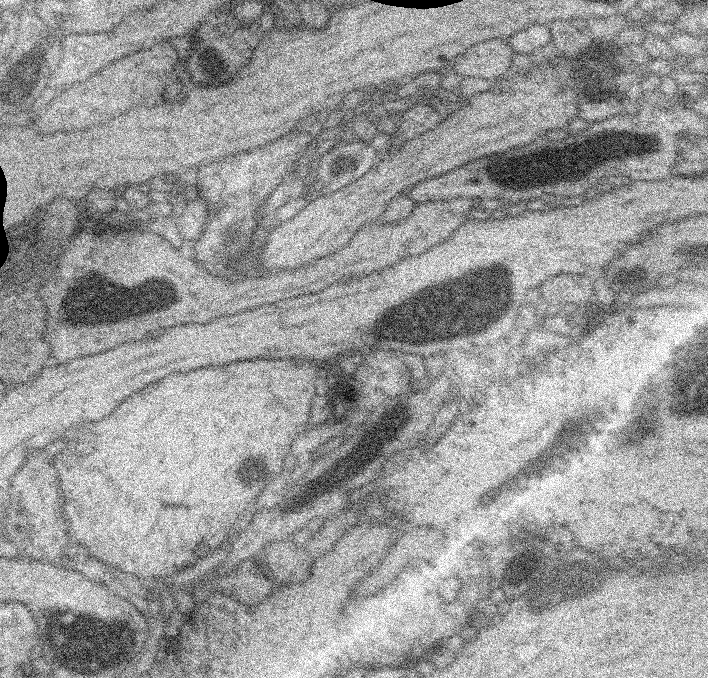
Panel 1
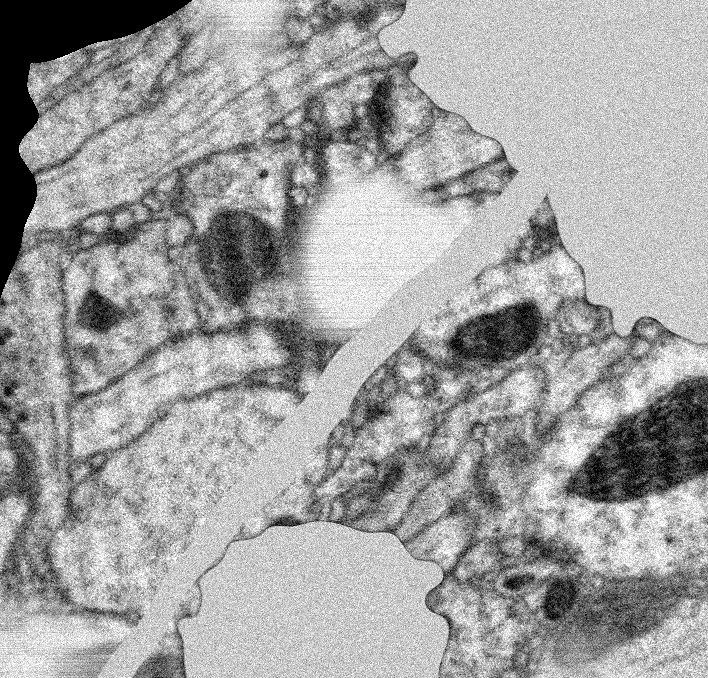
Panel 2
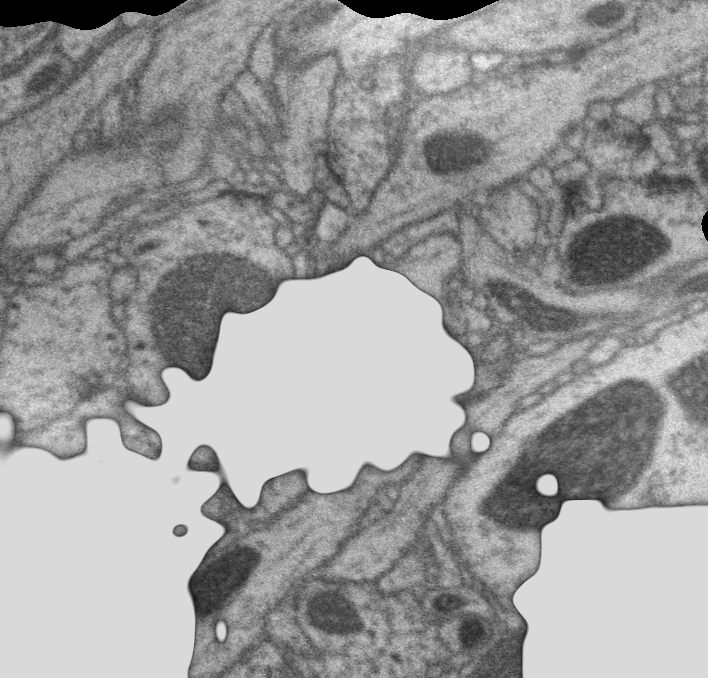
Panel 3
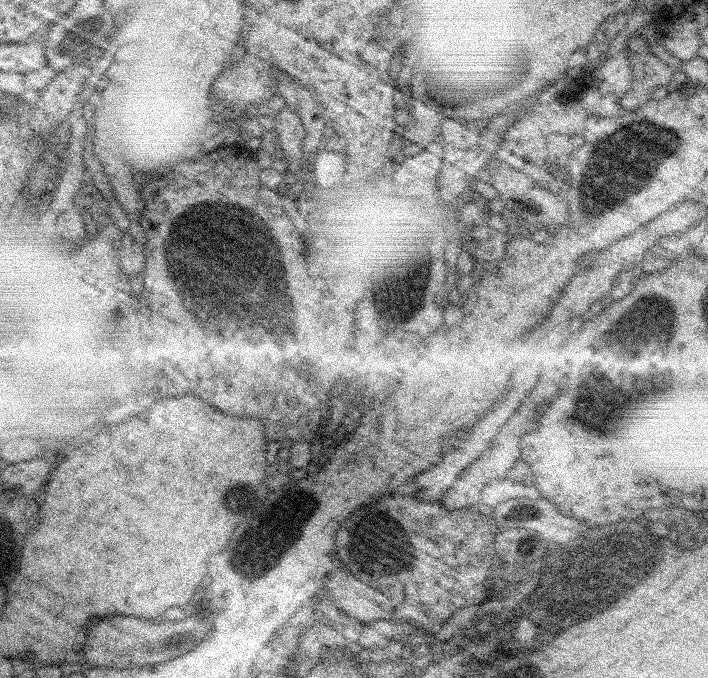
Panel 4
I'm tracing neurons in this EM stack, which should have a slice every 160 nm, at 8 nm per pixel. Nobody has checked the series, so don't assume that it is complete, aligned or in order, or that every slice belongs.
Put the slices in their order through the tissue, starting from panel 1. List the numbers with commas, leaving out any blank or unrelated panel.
1, 2, 3, 4

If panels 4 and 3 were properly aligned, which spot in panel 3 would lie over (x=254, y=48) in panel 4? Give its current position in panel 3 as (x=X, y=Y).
(x=247, y=106)

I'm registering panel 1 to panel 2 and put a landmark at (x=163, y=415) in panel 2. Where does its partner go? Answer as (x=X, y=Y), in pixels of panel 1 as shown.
(x=154, y=388)

